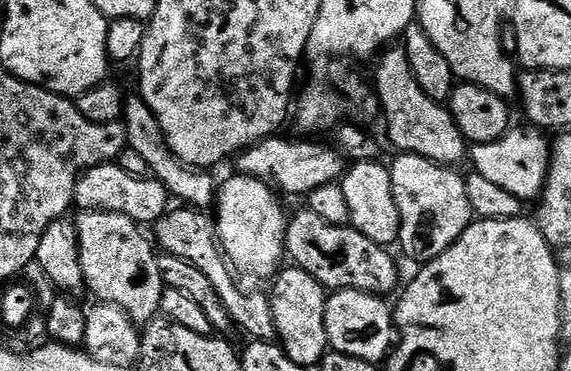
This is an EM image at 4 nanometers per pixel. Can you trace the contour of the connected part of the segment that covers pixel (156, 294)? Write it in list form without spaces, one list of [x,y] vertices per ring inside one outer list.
[[[83,211],[77,216],[78,252],[86,282],[85,290],[95,295],[98,303],[113,303],[136,325],[159,318],[164,284],[156,247],[141,226],[120,213]]]

